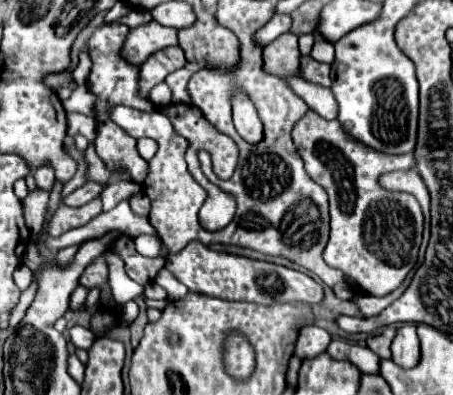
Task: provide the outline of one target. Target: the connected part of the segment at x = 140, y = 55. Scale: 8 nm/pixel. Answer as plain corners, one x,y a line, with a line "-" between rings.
151,21
147,25
131,29
123,45
123,57
129,63
141,65
155,51
171,47
171,45
177,45
177,29

